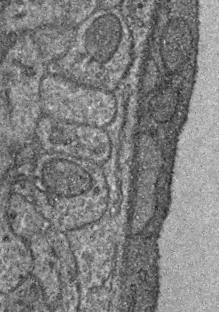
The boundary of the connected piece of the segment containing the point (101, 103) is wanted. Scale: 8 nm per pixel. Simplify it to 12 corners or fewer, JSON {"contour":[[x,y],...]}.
{"contour":[[47,73],[43,115],[105,127],[112,92]]}

